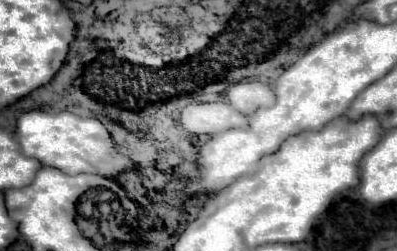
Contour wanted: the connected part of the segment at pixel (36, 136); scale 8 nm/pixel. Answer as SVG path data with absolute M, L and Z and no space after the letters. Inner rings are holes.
M30 110L24 112L16 122L18 142L26 156L40 160L42 166L60 168L68 174L98 174L106 178L114 178L124 172L132 162L114 150L110 134L106 132L104 124L96 118L80 118L70 112L44 112L44 110Z

